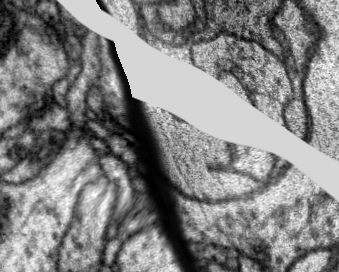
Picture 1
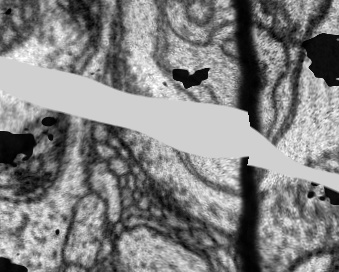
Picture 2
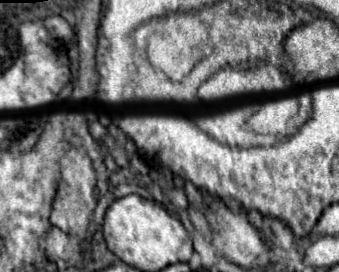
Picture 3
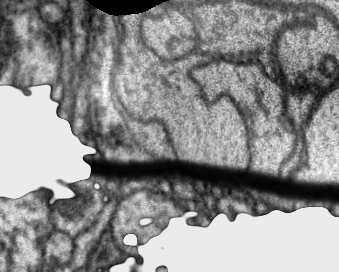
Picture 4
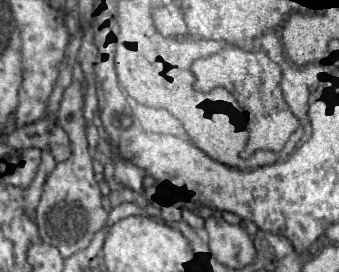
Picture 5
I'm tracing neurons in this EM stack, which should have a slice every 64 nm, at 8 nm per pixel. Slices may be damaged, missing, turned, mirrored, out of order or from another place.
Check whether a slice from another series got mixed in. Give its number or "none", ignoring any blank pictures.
none

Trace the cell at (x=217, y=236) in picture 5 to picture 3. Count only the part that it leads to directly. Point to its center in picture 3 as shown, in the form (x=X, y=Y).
(x=242, y=244)

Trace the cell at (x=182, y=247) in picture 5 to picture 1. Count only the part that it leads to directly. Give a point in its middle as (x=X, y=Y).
(x=152, y=267)

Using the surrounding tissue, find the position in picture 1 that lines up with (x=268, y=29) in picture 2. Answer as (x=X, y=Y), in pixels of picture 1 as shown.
(x=272, y=55)

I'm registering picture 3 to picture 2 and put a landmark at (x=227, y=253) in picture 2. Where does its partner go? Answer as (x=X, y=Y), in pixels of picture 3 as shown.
(x=200, y=215)

